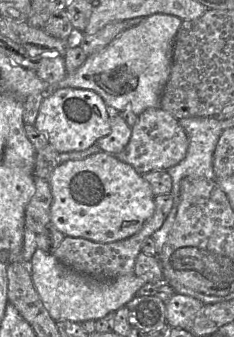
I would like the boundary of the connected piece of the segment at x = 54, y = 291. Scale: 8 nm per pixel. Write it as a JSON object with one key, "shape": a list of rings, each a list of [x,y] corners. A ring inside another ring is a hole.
{"shape":[[[36,249],[29,263],[29,270],[35,289],[54,321],[97,320],[109,312],[124,307],[146,283],[135,274],[122,275],[115,279],[96,279],[80,274],[66,267],[53,253]]]}

